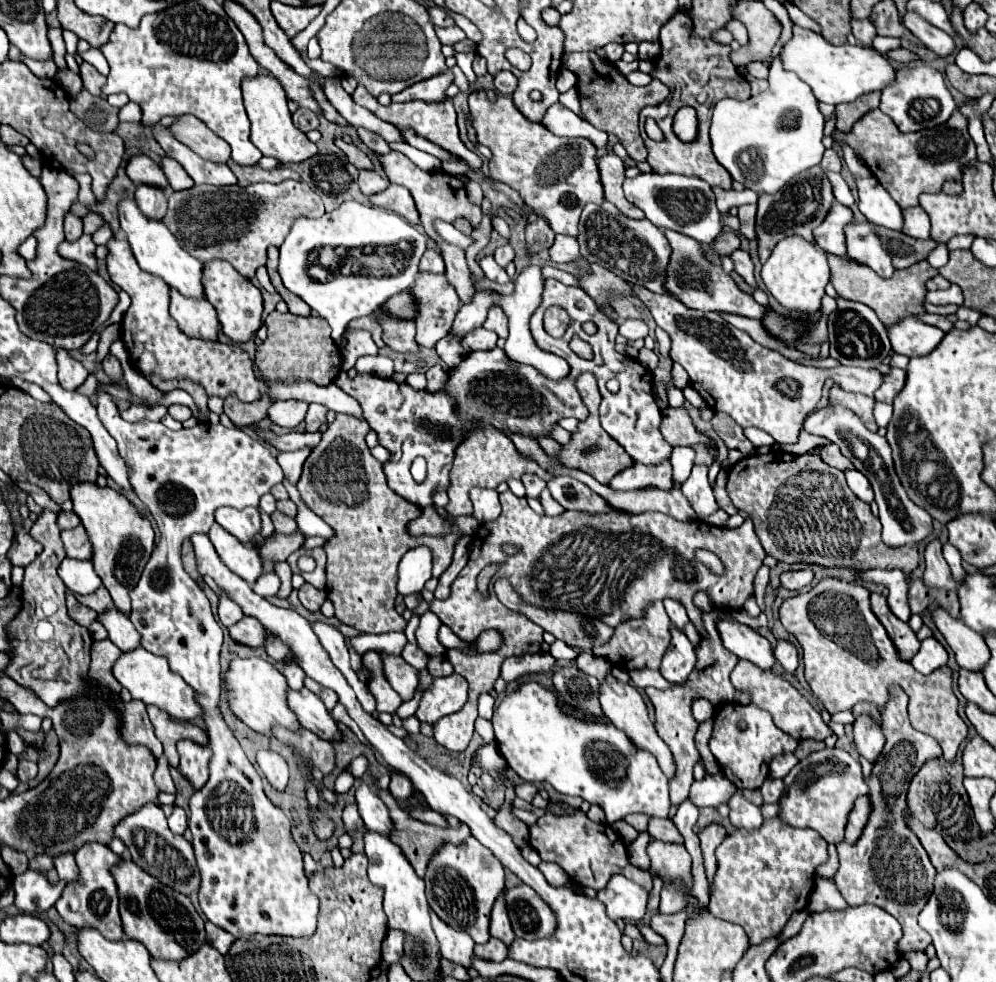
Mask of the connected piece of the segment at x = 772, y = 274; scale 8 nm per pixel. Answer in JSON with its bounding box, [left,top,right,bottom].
[761,236,829,314]

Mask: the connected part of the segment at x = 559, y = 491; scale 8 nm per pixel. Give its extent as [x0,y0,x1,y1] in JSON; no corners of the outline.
[547,476,615,514]

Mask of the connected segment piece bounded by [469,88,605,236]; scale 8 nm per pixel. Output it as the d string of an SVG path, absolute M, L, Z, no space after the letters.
M475 88L469 94L469 112L479 144L493 152L489 174L515 188L535 214L549 222L555 234L577 236L577 222L585 204L601 204L605 200L595 144L587 138L555 136L543 124L527 120L517 110L513 98L499 96L499 100L491 104L483 88Z

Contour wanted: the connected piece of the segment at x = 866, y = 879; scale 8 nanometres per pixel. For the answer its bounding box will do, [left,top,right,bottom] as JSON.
[833,688,943,954]

